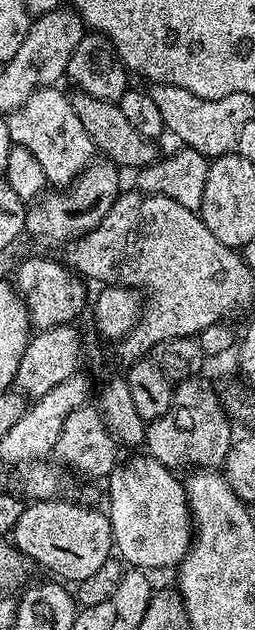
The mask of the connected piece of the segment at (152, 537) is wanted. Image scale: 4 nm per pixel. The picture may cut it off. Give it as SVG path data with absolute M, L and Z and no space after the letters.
M134 454L125 465L118 464L107 477L108 517L113 545L119 557L138 570L177 567L194 539L194 521L183 481L171 469L147 454Z

